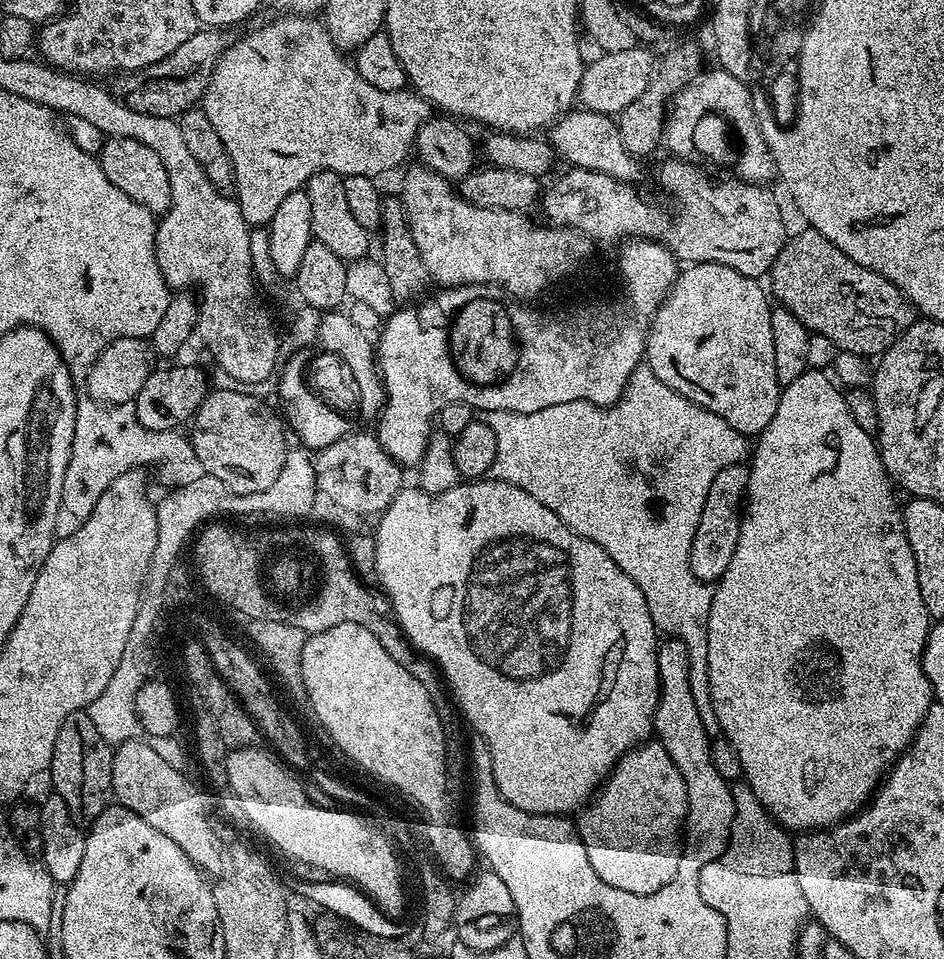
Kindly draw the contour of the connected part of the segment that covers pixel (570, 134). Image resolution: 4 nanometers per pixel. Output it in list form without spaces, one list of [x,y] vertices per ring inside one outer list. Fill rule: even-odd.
[[[581,107],[580,112],[569,110],[547,129],[546,139],[556,151],[557,157],[564,156],[574,168],[585,168],[602,174],[610,174],[615,180],[637,182],[644,176],[644,168],[637,157],[631,156],[622,146],[620,125],[615,119],[601,112],[591,112]]]

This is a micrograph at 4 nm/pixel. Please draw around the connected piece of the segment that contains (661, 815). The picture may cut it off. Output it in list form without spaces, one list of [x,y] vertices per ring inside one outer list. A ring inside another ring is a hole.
[[[650,740],[636,745],[615,765],[595,796],[579,813],[577,832],[586,847],[586,858],[602,882],[615,889],[627,890],[635,896],[645,896],[657,893],[676,877],[687,812],[686,786],[678,768],[659,741]]]

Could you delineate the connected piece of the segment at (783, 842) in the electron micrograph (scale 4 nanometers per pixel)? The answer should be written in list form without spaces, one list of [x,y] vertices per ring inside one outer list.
[[[743,780],[732,784],[735,818],[727,846],[721,856],[724,866],[745,875],[777,875],[794,870],[793,850],[795,843],[791,835],[777,824],[757,800],[750,786]]]

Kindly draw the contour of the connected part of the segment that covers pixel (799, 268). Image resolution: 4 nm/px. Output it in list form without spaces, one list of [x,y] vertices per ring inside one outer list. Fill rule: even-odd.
[[[805,227],[803,231],[793,240],[792,237],[785,239],[778,258],[772,263],[771,295],[775,299],[777,296],[780,299],[777,300],[779,307],[789,308],[794,318],[798,318],[798,322],[802,322],[802,326],[806,326],[809,333],[825,335],[836,344],[839,351],[853,352],[865,358],[879,357],[914,322],[912,303],[900,293],[894,282],[882,278],[882,274],[874,274],[874,270],[842,254],[842,250],[838,250],[838,246],[830,242],[830,238],[818,234],[810,227]]]

